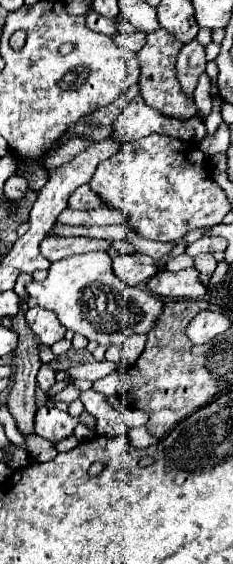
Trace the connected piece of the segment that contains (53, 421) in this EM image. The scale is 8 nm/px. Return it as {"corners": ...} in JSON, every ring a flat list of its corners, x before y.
{"corners":[[40,407,36,413,36,435,44,437,56,445,58,441,70,437,76,423,81,422,96,429,96,418,86,411,83,411,78,417,72,417,64,411,58,411,52,407]]}

